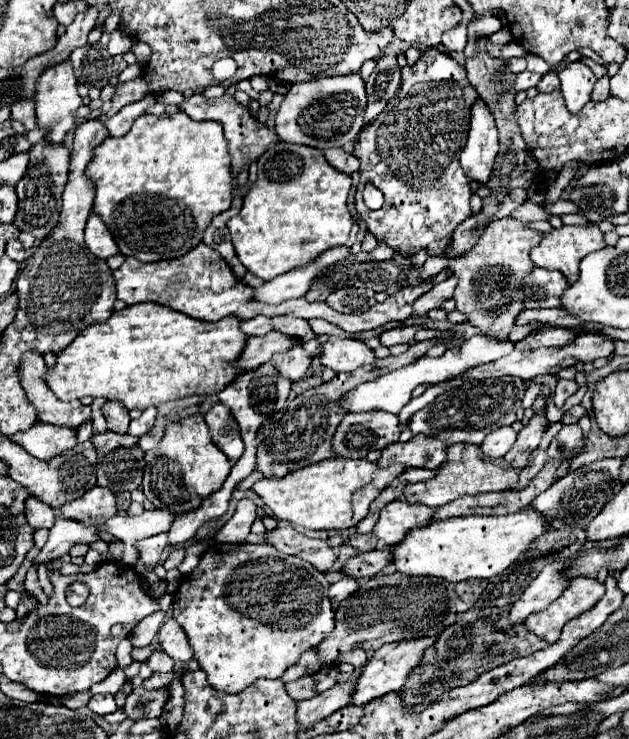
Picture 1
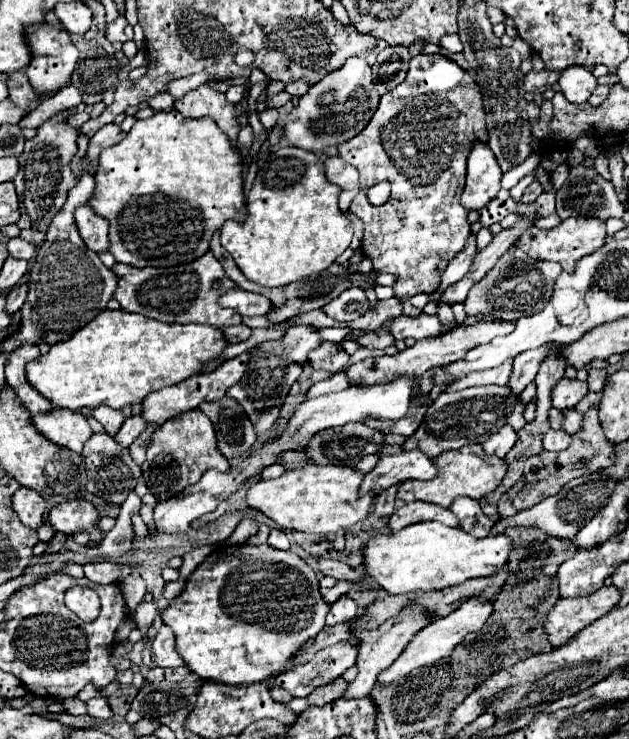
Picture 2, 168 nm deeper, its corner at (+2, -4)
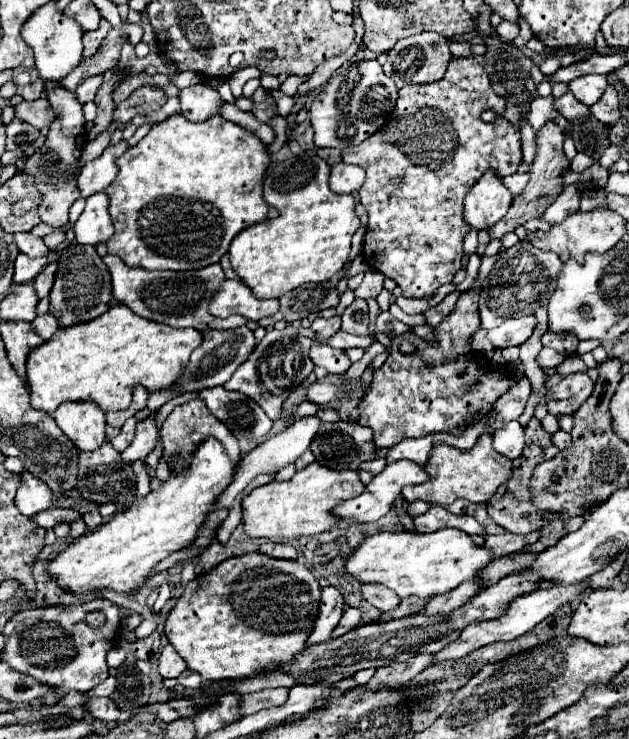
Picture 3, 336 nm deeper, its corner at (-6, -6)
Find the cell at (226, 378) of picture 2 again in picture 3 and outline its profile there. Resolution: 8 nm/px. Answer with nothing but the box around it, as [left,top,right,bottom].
[121,418,157,464]

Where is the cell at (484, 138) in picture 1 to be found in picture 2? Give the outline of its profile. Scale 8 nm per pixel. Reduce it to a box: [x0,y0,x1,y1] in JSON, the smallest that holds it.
[461,140,501,210]

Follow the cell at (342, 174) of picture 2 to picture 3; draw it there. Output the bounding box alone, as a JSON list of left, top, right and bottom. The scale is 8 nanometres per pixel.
[329,162,365,194]

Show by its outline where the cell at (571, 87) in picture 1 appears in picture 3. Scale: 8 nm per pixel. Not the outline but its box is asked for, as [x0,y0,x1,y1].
[569,74,607,106]

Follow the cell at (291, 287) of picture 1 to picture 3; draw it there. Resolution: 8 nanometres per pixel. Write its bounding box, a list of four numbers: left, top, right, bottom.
[209,280,279,320]

